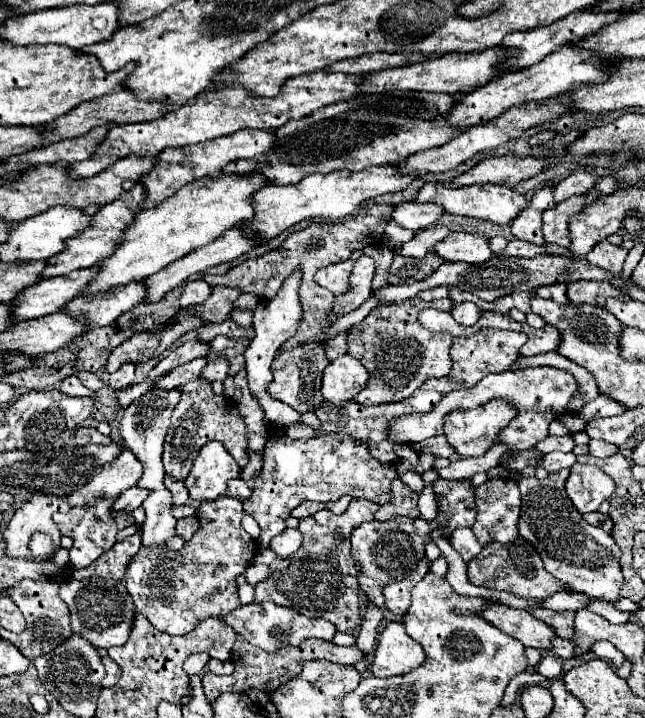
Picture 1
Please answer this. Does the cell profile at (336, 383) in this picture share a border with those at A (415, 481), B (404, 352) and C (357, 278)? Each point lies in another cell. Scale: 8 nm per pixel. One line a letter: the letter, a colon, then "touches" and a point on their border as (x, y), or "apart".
A: apart
B: touches (366, 371)
C: apart

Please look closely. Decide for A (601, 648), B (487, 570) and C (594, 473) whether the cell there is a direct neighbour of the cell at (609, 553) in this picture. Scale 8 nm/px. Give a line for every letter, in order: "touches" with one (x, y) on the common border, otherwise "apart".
A: apart
B: touches (543, 562)
C: touches (568, 496)

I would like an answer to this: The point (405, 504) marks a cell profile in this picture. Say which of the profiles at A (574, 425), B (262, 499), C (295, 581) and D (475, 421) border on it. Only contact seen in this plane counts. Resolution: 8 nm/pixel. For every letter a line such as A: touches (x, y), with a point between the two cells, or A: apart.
A: apart
B: touches (390, 491)
C: touches (376, 511)
D: apart

